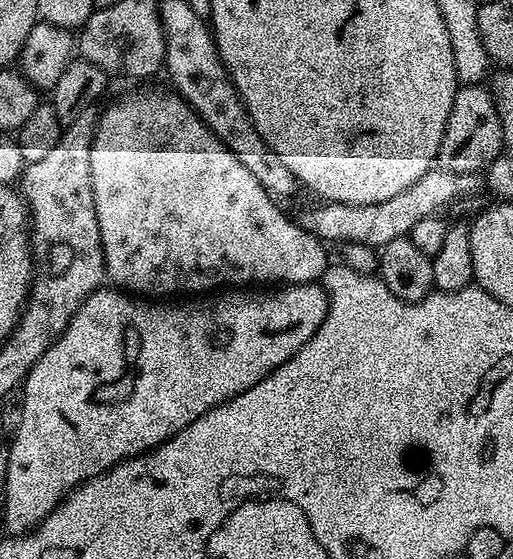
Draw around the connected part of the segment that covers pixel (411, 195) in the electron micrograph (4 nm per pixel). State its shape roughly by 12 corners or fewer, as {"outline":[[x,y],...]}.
{"outline":[[433,166],[366,206],[324,202],[294,219],[319,240],[379,250],[481,191]]}

